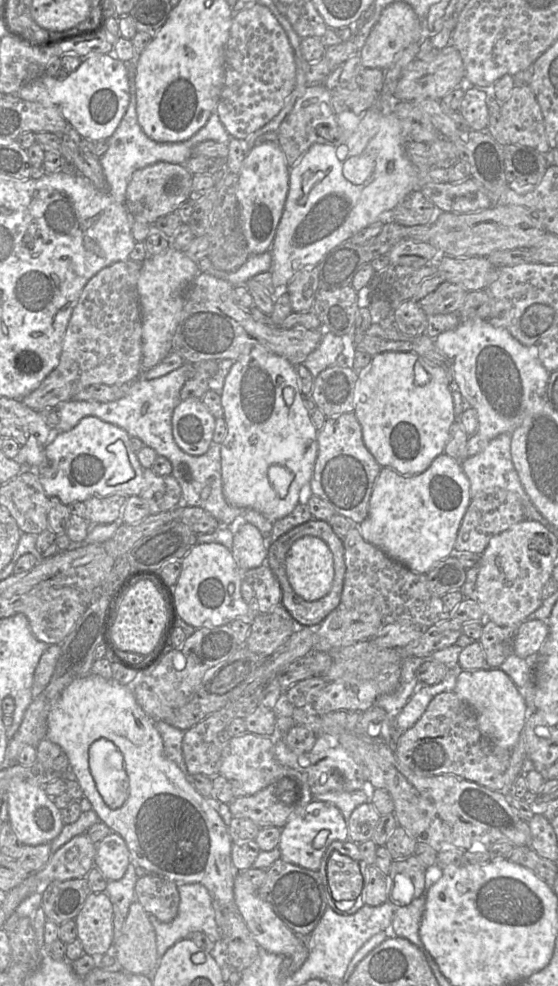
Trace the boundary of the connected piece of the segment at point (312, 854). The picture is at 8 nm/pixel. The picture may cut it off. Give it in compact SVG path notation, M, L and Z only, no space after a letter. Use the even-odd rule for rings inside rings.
M311 800L306 806L293 813L285 826L281 828L278 849L282 860L312 871L318 871L321 859L332 842L347 840L349 840L348 824L339 809L328 802ZM323 829L329 831L327 840L321 849L315 849L313 840L318 832Z

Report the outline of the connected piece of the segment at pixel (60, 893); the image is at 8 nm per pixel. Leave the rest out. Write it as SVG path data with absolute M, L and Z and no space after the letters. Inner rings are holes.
M86 878L53 882L42 892L41 907L48 920L60 925L76 918L90 893Z

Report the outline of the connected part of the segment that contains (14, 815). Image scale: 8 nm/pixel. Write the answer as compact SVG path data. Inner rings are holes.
M14 777L9 784L7 793L9 823L24 845L37 846L51 843L62 831L64 826L61 810L45 793L43 787L32 785Z

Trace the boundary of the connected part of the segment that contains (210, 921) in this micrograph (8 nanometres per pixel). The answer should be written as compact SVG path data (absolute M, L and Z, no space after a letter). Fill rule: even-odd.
M199 883L177 884L180 895L178 914L173 921L164 923L159 921L154 915L148 914L156 932L156 946L158 954L158 964L163 955L178 941L188 938L194 932L205 933L213 942L222 940L221 932L217 926L215 912L213 909L213 898L205 886Z

